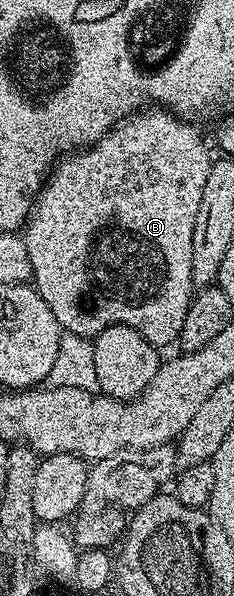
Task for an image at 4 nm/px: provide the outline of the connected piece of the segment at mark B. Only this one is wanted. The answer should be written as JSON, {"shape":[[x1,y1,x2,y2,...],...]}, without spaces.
{"shape":[[149,106,144,110,134,111,124,120,114,123,103,138,66,155,48,173,47,183,38,192,33,202,33,211,24,225,23,239,27,246,27,254,31,258,32,283,43,298,43,302,51,306,51,314,55,314,55,318,65,332,73,332,76,336,96,338,107,326,126,324,139,330,139,334,143,334,147,342,151,342,154,346,162,346,161,344,169,343,172,345,183,330,183,318,187,318,189,301,192,300,195,291,193,267,191,266,195,214,199,214,199,202,203,199,203,185,207,182,211,163,209,148,205,145,200,130,185,120,188,119,161,106]]}

